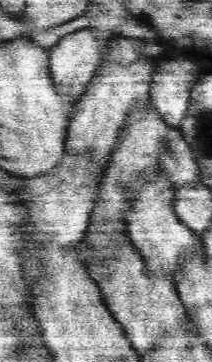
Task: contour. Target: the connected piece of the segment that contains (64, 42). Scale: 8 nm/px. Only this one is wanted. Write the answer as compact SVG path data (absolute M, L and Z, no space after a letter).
M80 29L76 33L70 33L60 39L60 43L53 45L48 49L48 57L50 63L50 76L56 85L68 87L68 91L76 85L76 87L84 87L90 83L90 79L94 77L96 65L100 63L100 43L92 31L88 29Z

